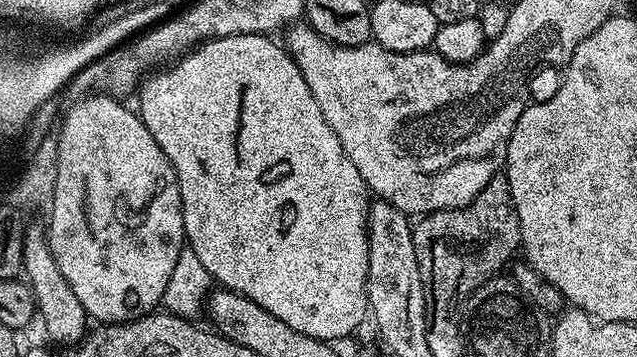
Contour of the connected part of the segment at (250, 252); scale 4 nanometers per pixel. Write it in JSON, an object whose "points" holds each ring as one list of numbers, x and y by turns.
{"points":[[232,35,222,39,206,39,196,44,176,61,170,62,173,64,166,71,154,70,148,76,150,79,141,87,139,114,143,125,147,125,151,137,159,141,159,149,163,149,167,161,171,161,175,169,181,194,186,244,193,250,195,257,199,257,203,269,207,269,214,284,255,301,259,309,267,309,271,317,279,317,279,321,283,321,283,325,291,325,295,333,303,333,307,337,326,341,345,339,364,319,367,319,369,311,369,298,365,286,369,264,371,192,366,187,363,177,359,177,359,169,351,165,351,157,343,153,339,137,335,137,331,125,327,125,323,118,323,112,315,102,311,89,307,89,307,81,303,81,303,73,299,73,299,65,295,65,295,61,284,46,273,39,276,38,269,35]]}

